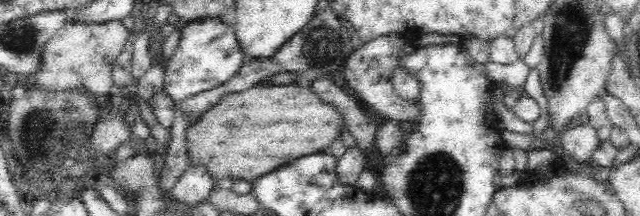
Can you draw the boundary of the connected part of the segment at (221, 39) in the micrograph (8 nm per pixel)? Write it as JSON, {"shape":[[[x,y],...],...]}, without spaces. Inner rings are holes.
{"shape":[[[213,16],[198,21],[182,22],[179,43],[175,53],[166,63],[165,84],[163,93],[177,103],[193,97],[193,95],[227,84],[233,75],[241,69],[245,61],[238,50],[234,26],[223,22],[220,16]]]}

